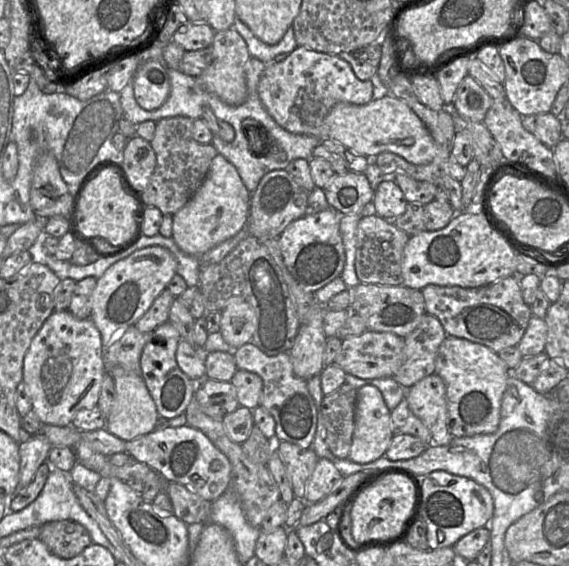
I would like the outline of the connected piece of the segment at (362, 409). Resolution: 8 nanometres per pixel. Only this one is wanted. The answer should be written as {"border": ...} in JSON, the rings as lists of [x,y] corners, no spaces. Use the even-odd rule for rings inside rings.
{"border":[[[363,386],[357,389],[349,461],[367,464],[385,455],[395,434],[390,412],[378,388]]]}

